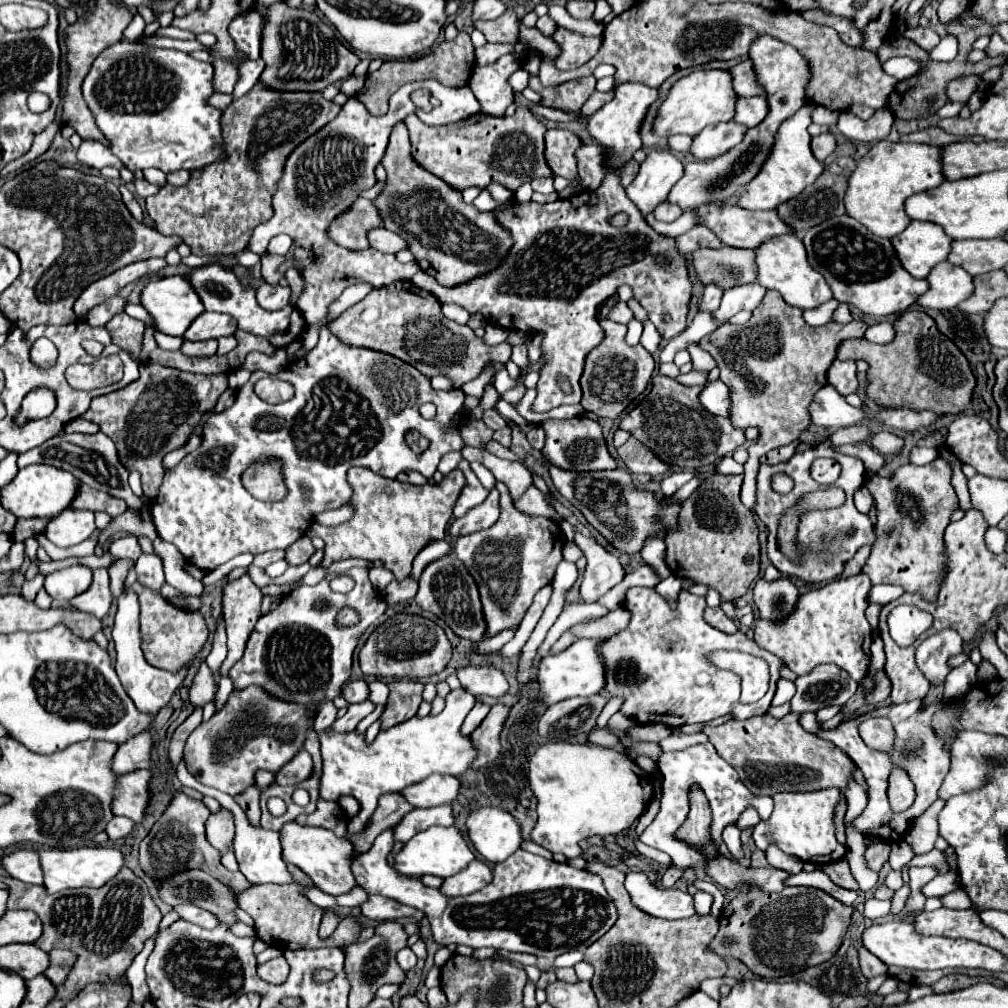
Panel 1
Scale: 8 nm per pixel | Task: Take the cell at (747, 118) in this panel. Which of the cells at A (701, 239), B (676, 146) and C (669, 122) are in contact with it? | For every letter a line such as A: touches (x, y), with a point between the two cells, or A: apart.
A: apart
B: apart
C: touches (735, 108)

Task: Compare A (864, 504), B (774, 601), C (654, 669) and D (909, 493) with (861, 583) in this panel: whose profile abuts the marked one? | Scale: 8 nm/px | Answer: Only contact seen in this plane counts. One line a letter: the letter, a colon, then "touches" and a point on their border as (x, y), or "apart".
A: apart
B: touches (784, 615)
C: touches (769, 650)
D: touches (867, 577)

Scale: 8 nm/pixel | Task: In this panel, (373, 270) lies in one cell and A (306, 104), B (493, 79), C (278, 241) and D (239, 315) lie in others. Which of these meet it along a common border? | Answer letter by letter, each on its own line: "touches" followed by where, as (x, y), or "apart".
A: touches (280, 175)
B: touches (475, 97)
C: touches (276, 235)
D: touches (301, 314)

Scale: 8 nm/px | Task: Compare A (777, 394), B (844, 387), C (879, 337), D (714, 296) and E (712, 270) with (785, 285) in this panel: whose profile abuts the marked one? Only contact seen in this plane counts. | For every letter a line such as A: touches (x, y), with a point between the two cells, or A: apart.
A: touches (784, 299)
B: apart
C: apart
D: apart
E: touches (756, 264)

